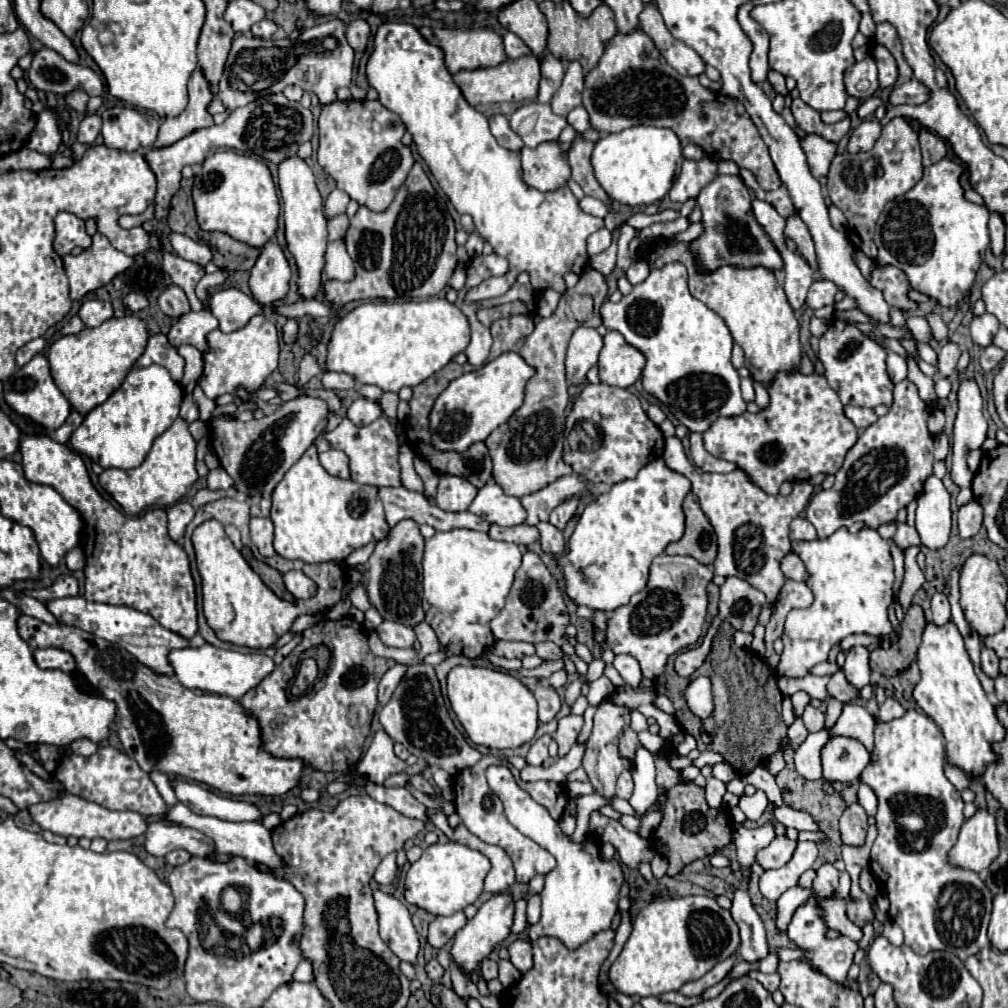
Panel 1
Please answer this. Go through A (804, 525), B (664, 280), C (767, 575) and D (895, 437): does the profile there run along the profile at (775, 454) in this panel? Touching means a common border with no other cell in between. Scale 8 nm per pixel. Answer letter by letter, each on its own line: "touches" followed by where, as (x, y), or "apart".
A: apart
B: touches (723, 416)
C: touches (754, 483)
D: touches (847, 453)

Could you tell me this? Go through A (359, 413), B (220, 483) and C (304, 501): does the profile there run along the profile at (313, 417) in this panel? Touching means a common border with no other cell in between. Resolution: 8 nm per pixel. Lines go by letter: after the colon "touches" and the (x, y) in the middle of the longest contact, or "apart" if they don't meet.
A: apart
B: touches (228, 474)
C: touches (288, 469)

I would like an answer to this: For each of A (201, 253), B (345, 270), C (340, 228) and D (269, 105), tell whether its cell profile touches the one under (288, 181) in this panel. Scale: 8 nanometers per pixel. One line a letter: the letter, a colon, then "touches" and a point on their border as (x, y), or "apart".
A: apart
B: touches (324, 260)
C: touches (327, 230)
D: touches (286, 158)

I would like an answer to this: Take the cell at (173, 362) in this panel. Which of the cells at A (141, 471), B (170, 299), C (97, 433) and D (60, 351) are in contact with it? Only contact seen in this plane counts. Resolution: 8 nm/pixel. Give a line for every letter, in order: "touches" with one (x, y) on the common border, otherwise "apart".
A: apart
B: apart
C: touches (160, 365)
D: touches (144, 350)

